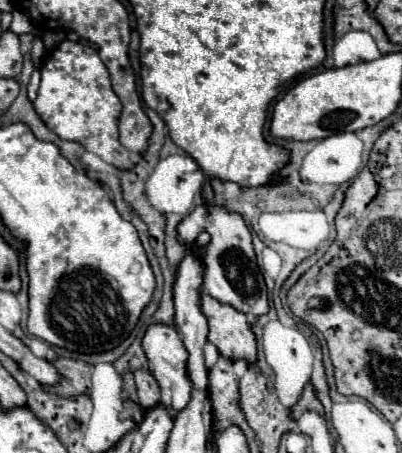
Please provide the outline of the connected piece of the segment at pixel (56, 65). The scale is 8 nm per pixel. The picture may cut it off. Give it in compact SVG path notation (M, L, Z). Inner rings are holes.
M64 40L42 66L42 80L34 108L44 124L64 140L82 144L118 170L132 170L130 152L118 140L118 118L122 104L110 86L110 74L98 52L86 44Z

